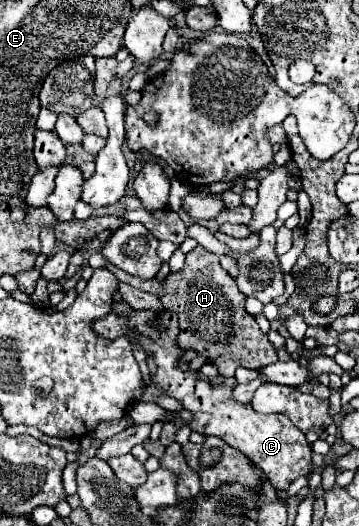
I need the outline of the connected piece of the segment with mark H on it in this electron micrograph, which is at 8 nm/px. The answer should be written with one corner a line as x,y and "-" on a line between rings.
195,247
191,253
187,253
185,267
177,273
169,273
165,283
159,283
157,279
139,279
127,275
113,265
111,271
119,275
119,281
159,295
165,309
171,309
179,315
179,349
195,351
199,357
207,357
209,363
215,363
219,379
231,379
237,367
259,371
269,363
277,363
277,351
261,333
255,317
245,311
247,297
239,291
235,279
221,267
219,257
209,253
205,247

